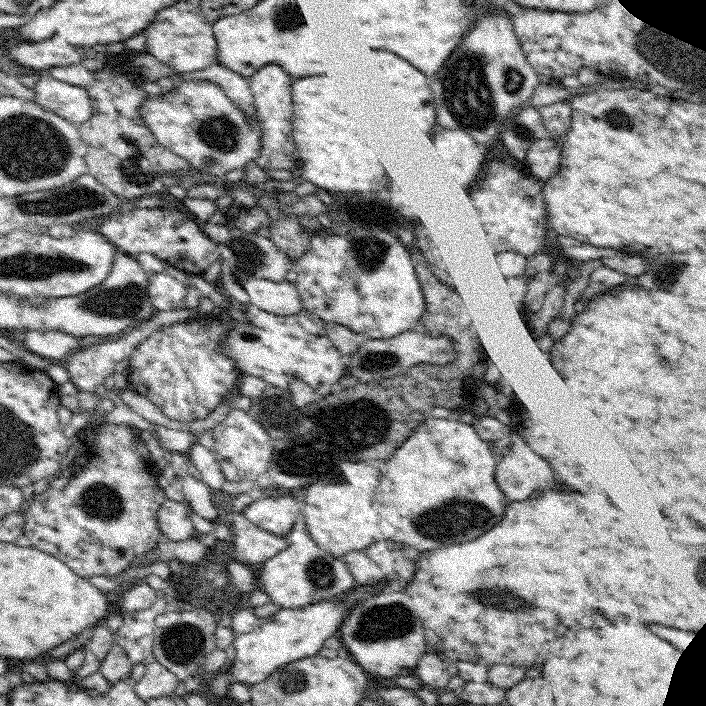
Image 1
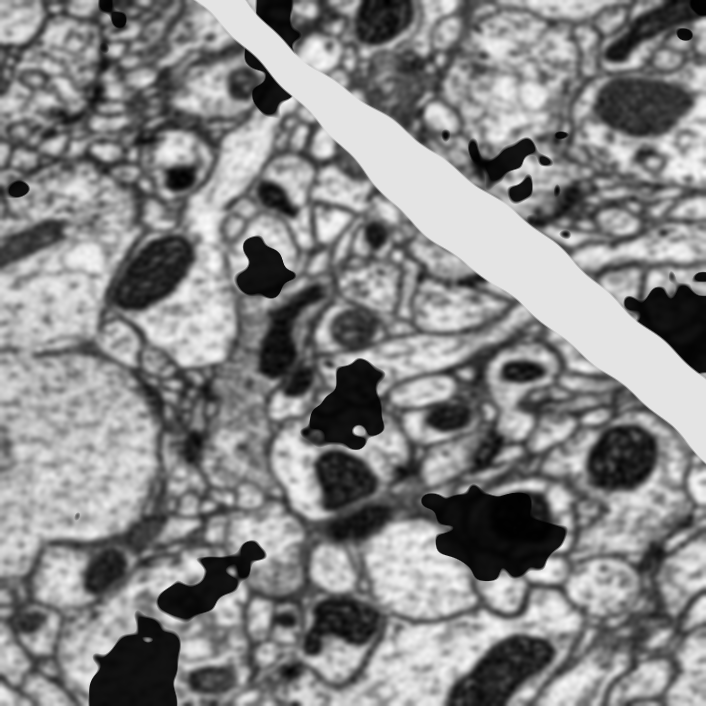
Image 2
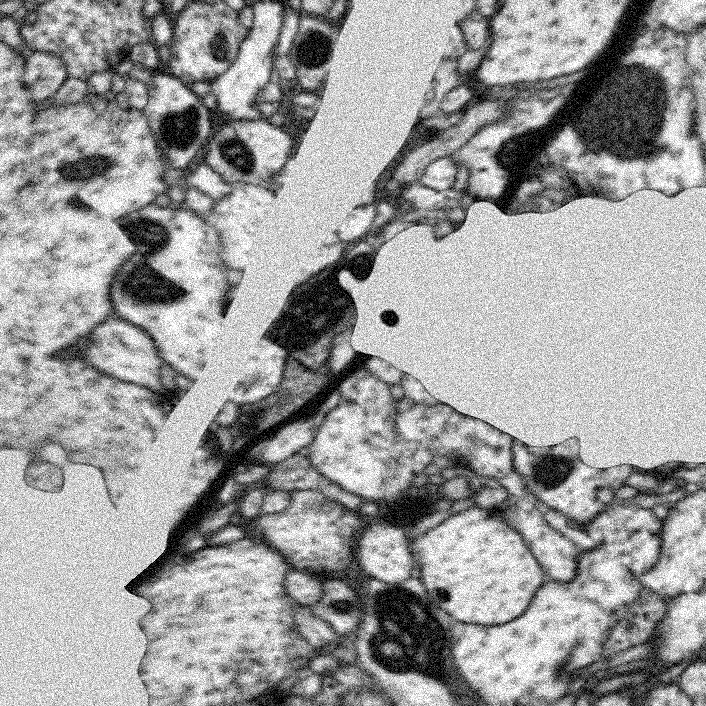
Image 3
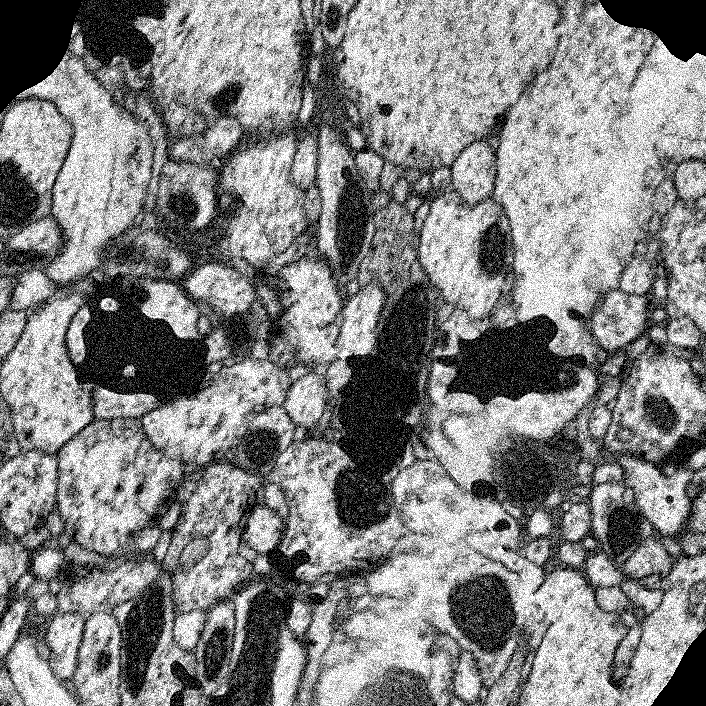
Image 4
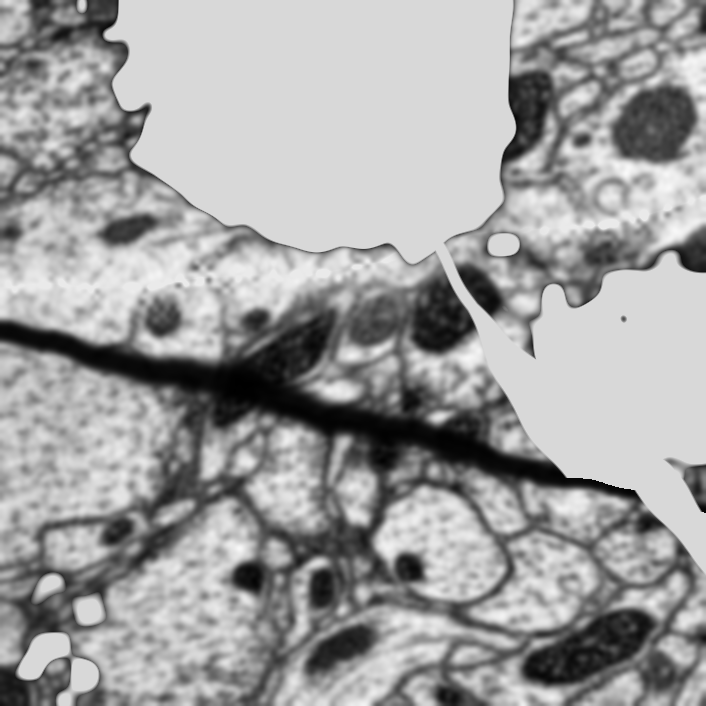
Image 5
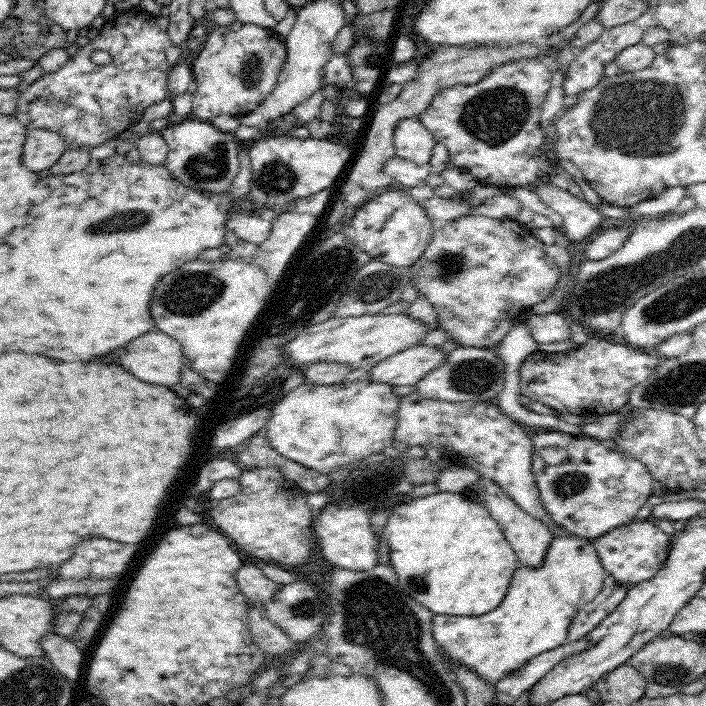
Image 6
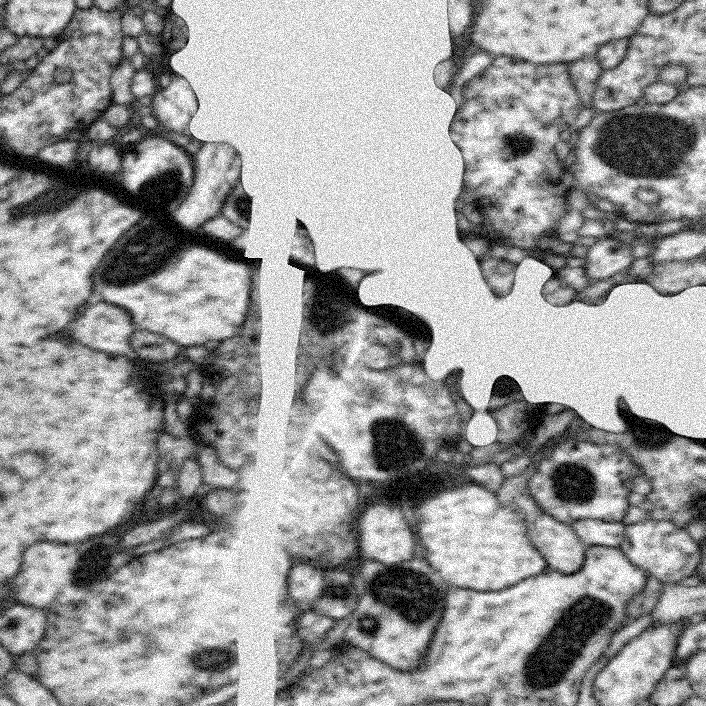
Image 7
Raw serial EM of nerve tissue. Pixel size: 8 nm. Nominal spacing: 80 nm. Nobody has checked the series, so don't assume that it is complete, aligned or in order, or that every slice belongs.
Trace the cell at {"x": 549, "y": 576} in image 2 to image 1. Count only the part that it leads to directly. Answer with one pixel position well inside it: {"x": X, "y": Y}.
{"x": 234, "y": 85}

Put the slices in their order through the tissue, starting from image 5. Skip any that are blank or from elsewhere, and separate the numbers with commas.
5, 4, 6, 3, 1, 7, 2

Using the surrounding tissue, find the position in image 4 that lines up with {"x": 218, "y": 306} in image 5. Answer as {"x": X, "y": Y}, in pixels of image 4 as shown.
{"x": 473, "y": 311}

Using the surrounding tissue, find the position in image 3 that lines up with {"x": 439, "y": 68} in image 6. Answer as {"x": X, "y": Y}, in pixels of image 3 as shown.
{"x": 484, "y": 111}

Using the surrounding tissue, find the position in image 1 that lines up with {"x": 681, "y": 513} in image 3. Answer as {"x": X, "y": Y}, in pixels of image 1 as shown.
{"x": 117, "y": 34}

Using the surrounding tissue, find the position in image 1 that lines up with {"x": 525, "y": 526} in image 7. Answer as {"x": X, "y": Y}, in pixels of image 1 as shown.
{"x": 293, "y": 121}

